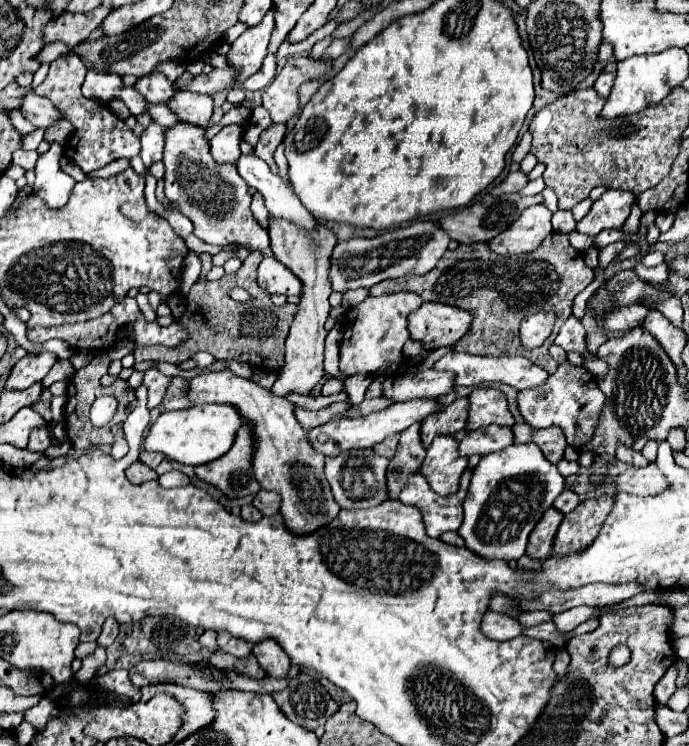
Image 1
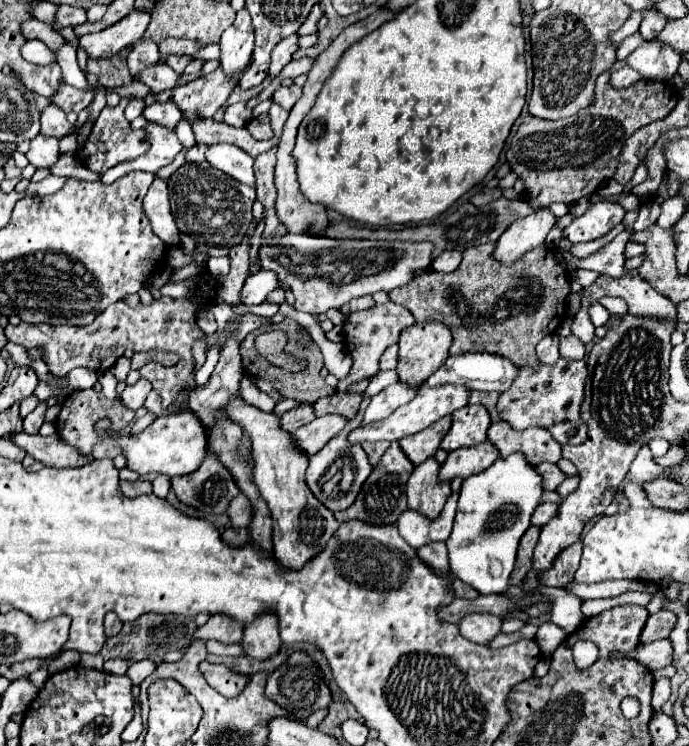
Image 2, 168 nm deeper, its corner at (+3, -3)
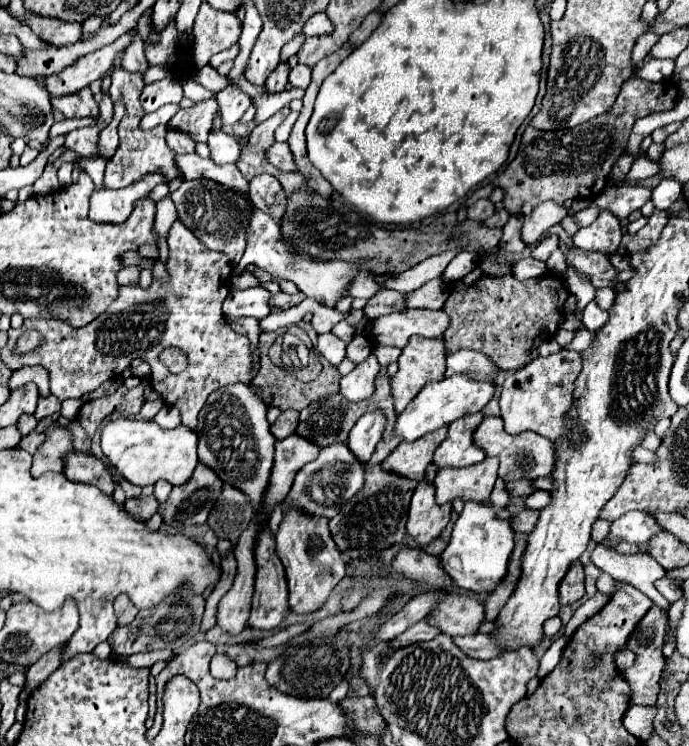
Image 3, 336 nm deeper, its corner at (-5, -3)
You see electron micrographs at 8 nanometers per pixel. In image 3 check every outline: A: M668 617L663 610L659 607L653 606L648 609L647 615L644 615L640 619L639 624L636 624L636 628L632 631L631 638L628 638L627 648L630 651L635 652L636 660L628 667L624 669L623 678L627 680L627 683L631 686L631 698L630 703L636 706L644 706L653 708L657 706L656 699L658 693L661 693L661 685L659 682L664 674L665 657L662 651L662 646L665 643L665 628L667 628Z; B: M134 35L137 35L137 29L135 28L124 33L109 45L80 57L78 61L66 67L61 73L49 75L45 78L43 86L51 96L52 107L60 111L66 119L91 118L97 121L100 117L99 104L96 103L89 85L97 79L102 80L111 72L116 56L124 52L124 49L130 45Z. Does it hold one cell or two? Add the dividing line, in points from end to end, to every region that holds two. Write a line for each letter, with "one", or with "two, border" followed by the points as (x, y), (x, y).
A: one
B: two, border (89, 86), (82, 88), (74, 94), (51, 97)

